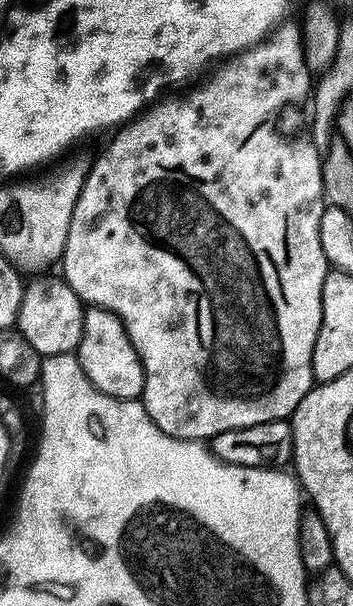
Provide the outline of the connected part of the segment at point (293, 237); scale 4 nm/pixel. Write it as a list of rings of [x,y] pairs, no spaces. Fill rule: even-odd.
[[[280,23],[273,28],[272,32],[262,41],[257,41],[254,45],[249,45],[247,49],[241,49],[238,53],[233,53],[227,59],[221,60],[220,65],[212,74],[208,81],[201,83],[197,89],[192,89],[189,93],[184,93],[181,97],[164,97],[161,101],[156,101],[147,106],[139,115],[132,118],[119,130],[120,133],[104,149],[104,154],[92,165],[92,170],[87,170],[84,178],[84,185],[78,195],[77,205],[73,209],[73,217],[69,223],[69,233],[66,235],[64,254],[62,256],[62,266],[64,265],[63,280],[80,297],[81,302],[92,307],[110,309],[121,321],[124,322],[124,330],[128,332],[128,337],[132,340],[136,353],[140,356],[140,362],[144,368],[144,391],[142,394],[142,404],[146,412],[150,415],[153,423],[162,432],[171,437],[181,437],[184,441],[207,442],[213,437],[217,437],[222,431],[234,431],[242,427],[254,427],[262,423],[271,421],[282,421],[291,418],[292,412],[302,403],[302,399],[312,389],[314,378],[312,376],[312,352],[316,336],[322,323],[322,283],[326,279],[329,271],[329,263],[324,257],[322,243],[320,242],[320,220],[322,211],[326,208],[326,198],[324,195],[324,170],[322,168],[322,153],[316,150],[317,142],[311,136],[291,137],[288,133],[280,130],[280,124],[284,121],[284,112],[291,105],[300,105],[309,100],[314,88],[314,77],[310,72],[306,59],[304,58],[304,42],[302,40],[302,29],[299,24],[288,25]]]

